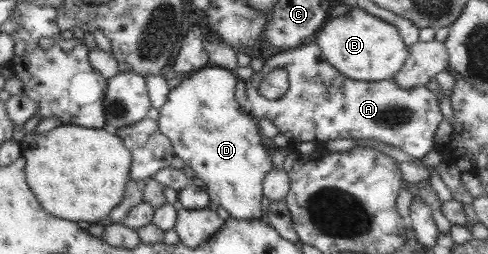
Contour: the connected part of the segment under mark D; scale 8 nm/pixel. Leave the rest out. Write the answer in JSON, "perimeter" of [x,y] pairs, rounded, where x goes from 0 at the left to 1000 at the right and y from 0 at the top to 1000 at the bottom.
{"perimeter":[[[424,260],[375,299],[371,327],[350,350],[344,394],[326,429],[324,508],[350,559],[357,614],[371,622],[379,650],[391,657],[400,697],[420,724],[416,736],[432,795],[449,803],[490,866],[531,862],[537,846],[535,732],[547,677],[557,669],[555,618],[539,575],[533,500],[508,421],[500,425],[482,390],[486,295],[457,264]]]}

